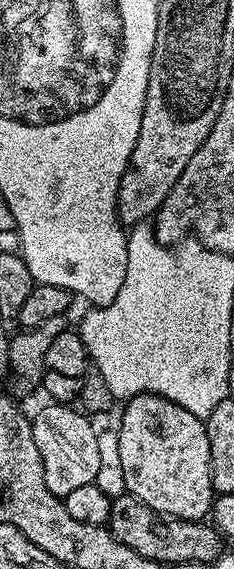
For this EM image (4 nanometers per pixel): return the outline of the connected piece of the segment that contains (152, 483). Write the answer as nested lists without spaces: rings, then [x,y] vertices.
[[[139,393],[137,397],[127,398],[123,405],[120,429],[117,428],[115,434],[127,493],[164,517],[176,517],[180,521],[204,521],[211,514],[214,500],[210,439],[205,422],[190,411],[178,407],[178,403],[156,393]]]

